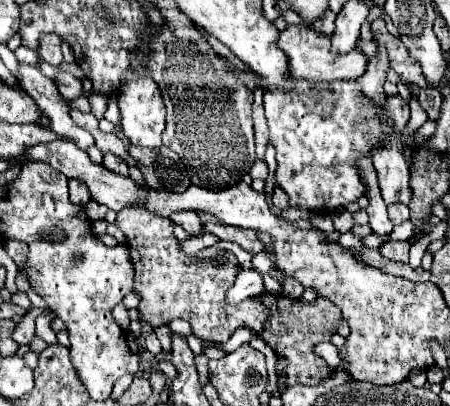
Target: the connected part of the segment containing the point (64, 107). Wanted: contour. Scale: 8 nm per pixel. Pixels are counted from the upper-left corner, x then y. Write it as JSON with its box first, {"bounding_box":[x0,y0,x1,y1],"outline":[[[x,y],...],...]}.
{"bounding_box":[16,66,94,150],"outline":[[[20,66],[20,72],[16,78],[18,78],[20,86],[24,88],[24,92],[30,94],[34,98],[34,102],[38,104],[38,108],[42,108],[42,112],[50,118],[50,128],[58,136],[74,140],[74,144],[78,144],[78,148],[82,148],[82,150],[88,150],[90,146],[94,146],[92,134],[88,130],[80,128],[70,118],[68,102],[60,96],[58,86],[50,78],[46,78],[34,66]]]}

